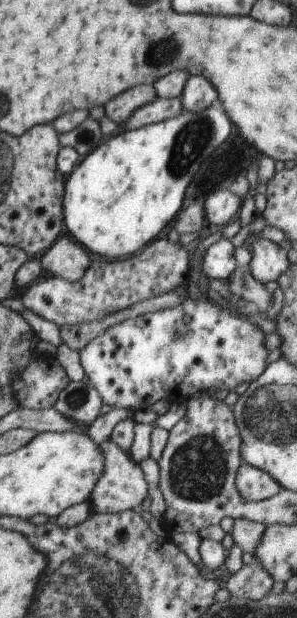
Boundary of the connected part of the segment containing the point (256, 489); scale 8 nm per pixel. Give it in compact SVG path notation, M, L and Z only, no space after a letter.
M245 462L236 471L235 486L241 498L257 502L275 496L281 489L270 474Z

